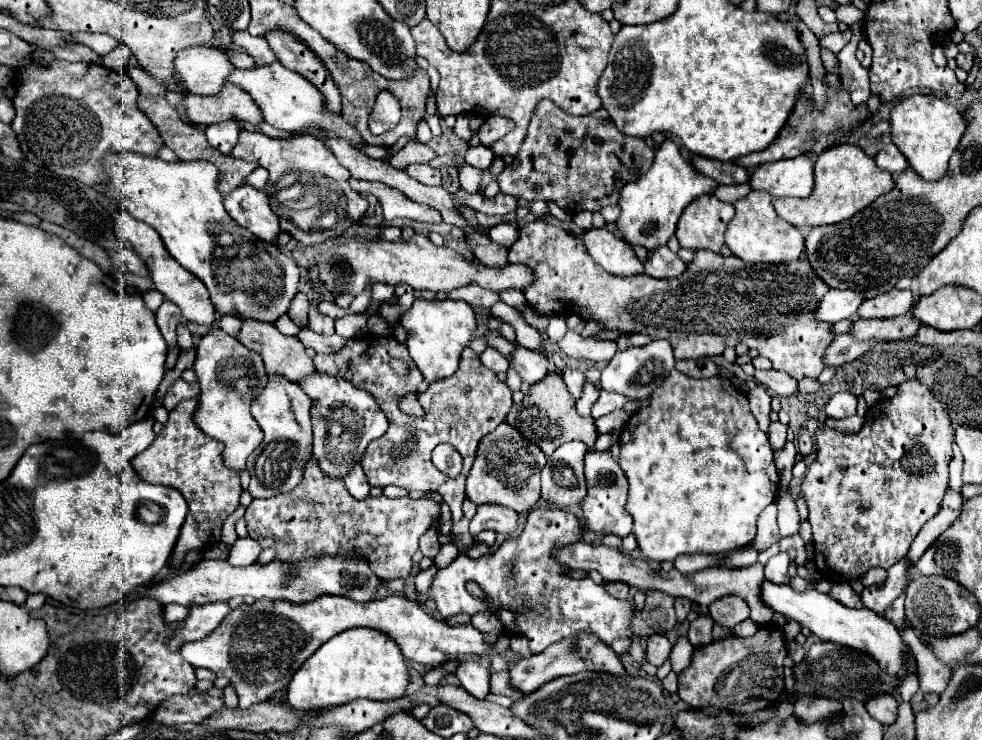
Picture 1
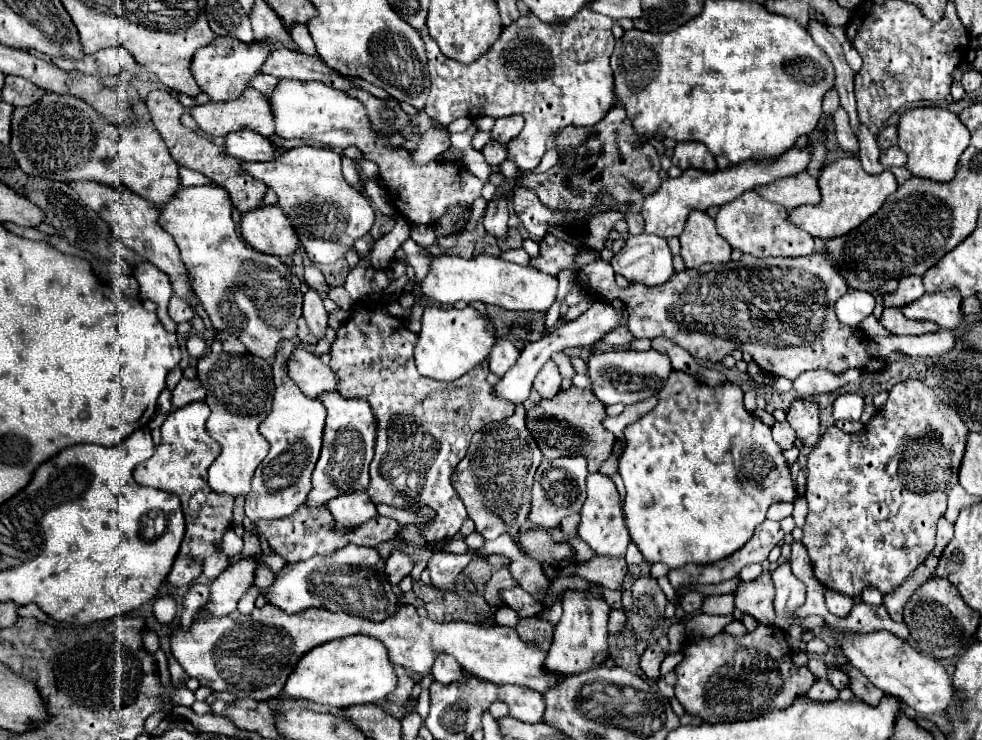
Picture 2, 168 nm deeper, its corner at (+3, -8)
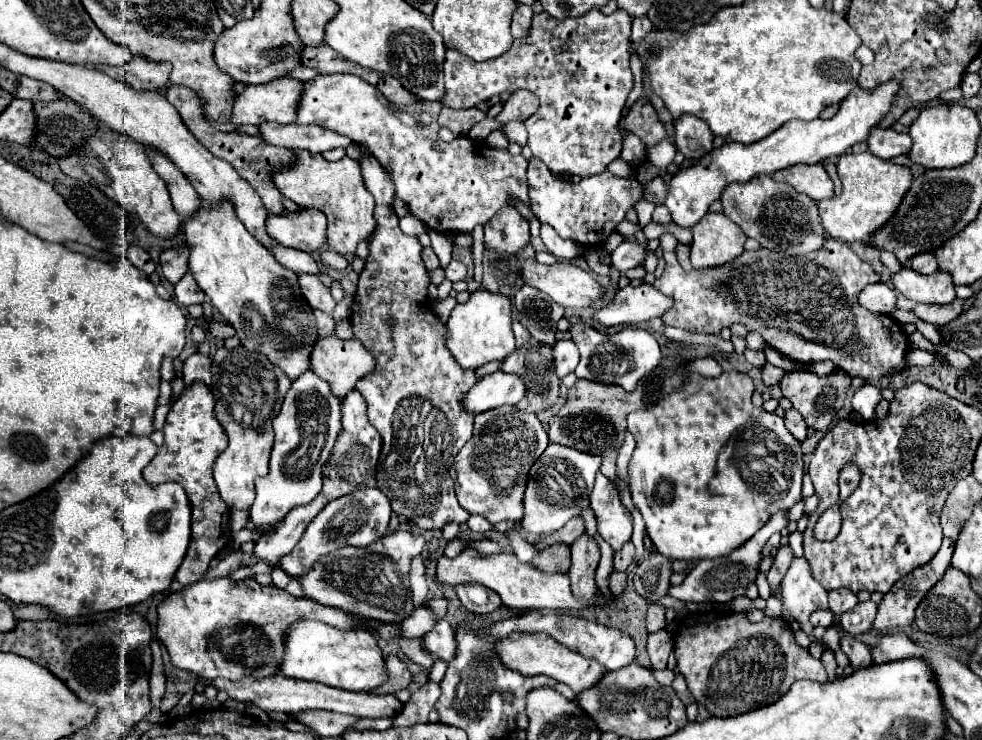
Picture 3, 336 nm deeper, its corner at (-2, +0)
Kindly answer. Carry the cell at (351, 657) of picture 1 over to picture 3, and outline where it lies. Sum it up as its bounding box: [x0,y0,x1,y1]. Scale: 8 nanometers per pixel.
[279,620,387,692]

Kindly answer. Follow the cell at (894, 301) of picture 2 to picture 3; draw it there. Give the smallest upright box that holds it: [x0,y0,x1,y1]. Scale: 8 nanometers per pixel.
[909,252,937,274]

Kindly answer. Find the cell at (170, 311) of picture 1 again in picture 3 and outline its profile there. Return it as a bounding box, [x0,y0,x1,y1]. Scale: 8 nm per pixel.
[175,272,205,306]

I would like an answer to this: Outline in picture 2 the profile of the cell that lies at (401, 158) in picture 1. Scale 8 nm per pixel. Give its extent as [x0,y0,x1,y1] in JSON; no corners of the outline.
[410,128,450,164]

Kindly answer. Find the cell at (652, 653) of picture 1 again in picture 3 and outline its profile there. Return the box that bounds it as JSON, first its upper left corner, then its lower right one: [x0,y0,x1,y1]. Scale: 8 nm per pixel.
[647,630,673,670]

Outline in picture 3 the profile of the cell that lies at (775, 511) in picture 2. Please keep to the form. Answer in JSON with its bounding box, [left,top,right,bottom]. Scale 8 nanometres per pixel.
[667,512,787,604]

